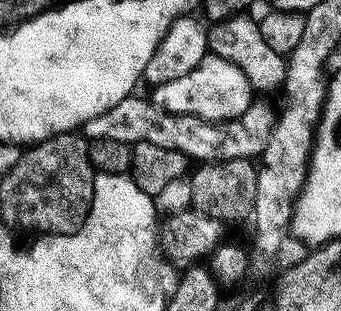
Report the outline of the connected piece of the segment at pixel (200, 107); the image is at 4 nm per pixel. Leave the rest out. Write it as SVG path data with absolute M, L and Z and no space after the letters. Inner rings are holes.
M206 53L205 59L187 76L179 76L179 80L167 80L163 84L152 87L151 101L160 110L169 114L190 114L201 118L205 122L226 122L247 112L249 106L254 105L255 91L252 84L227 60ZM153 93L153 94L152 94Z

